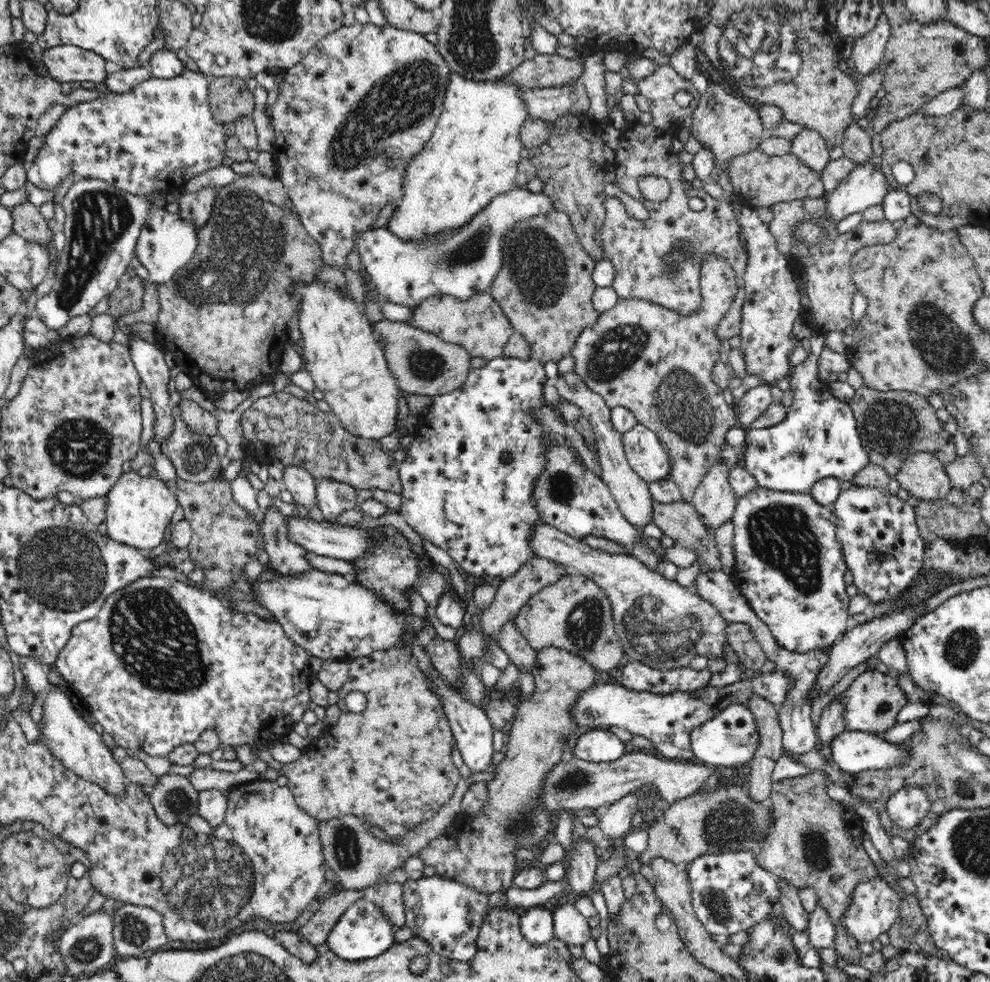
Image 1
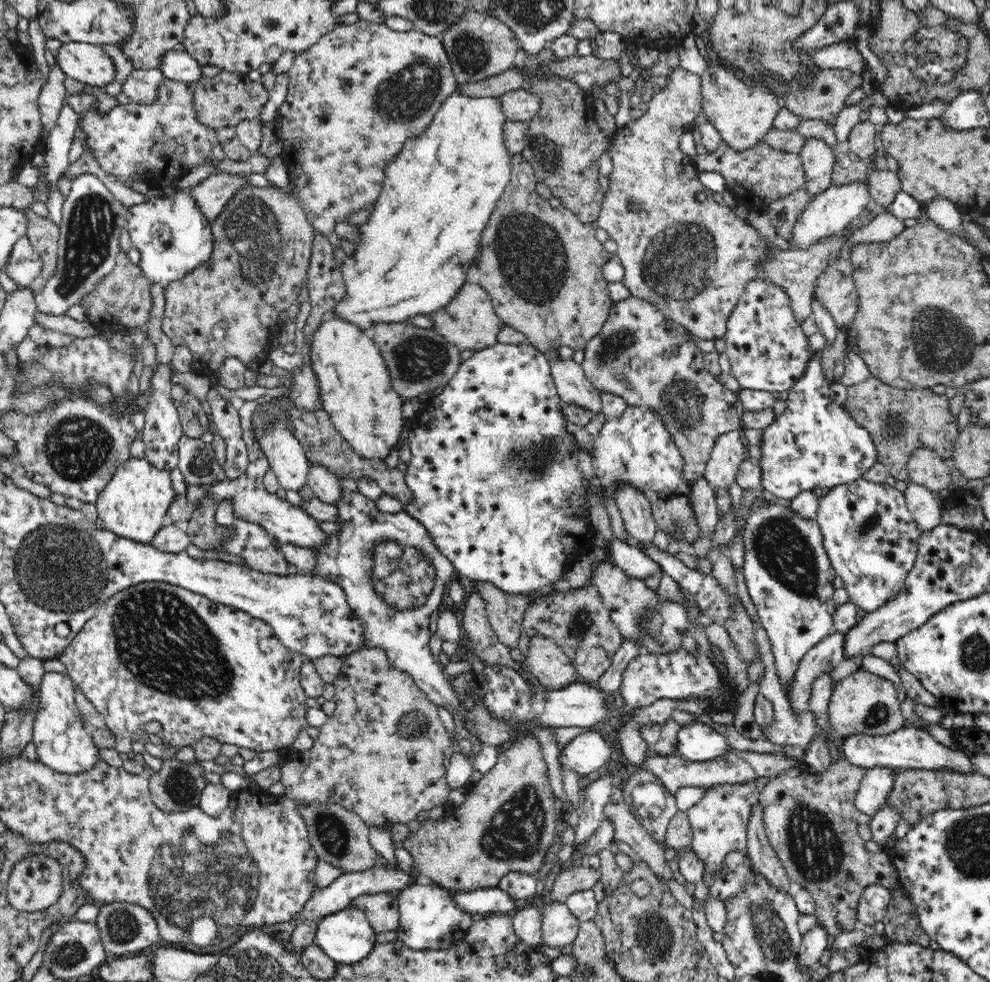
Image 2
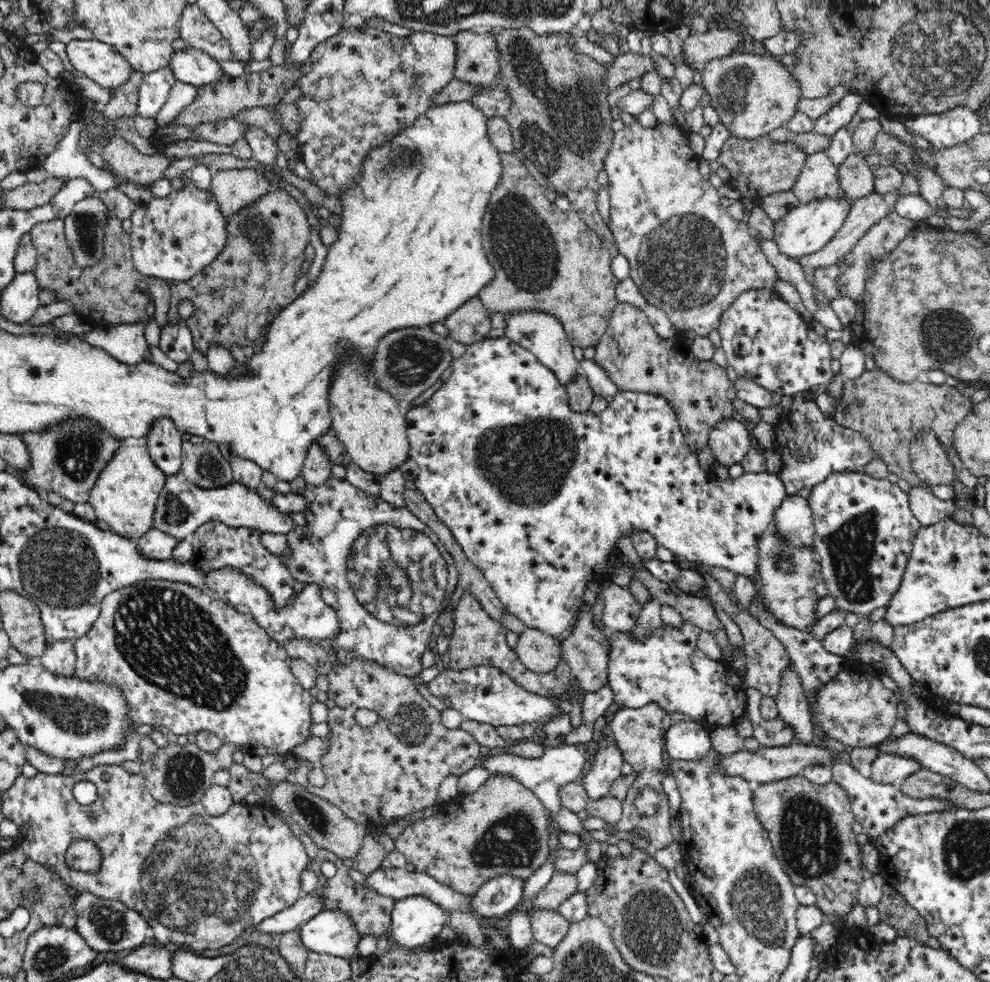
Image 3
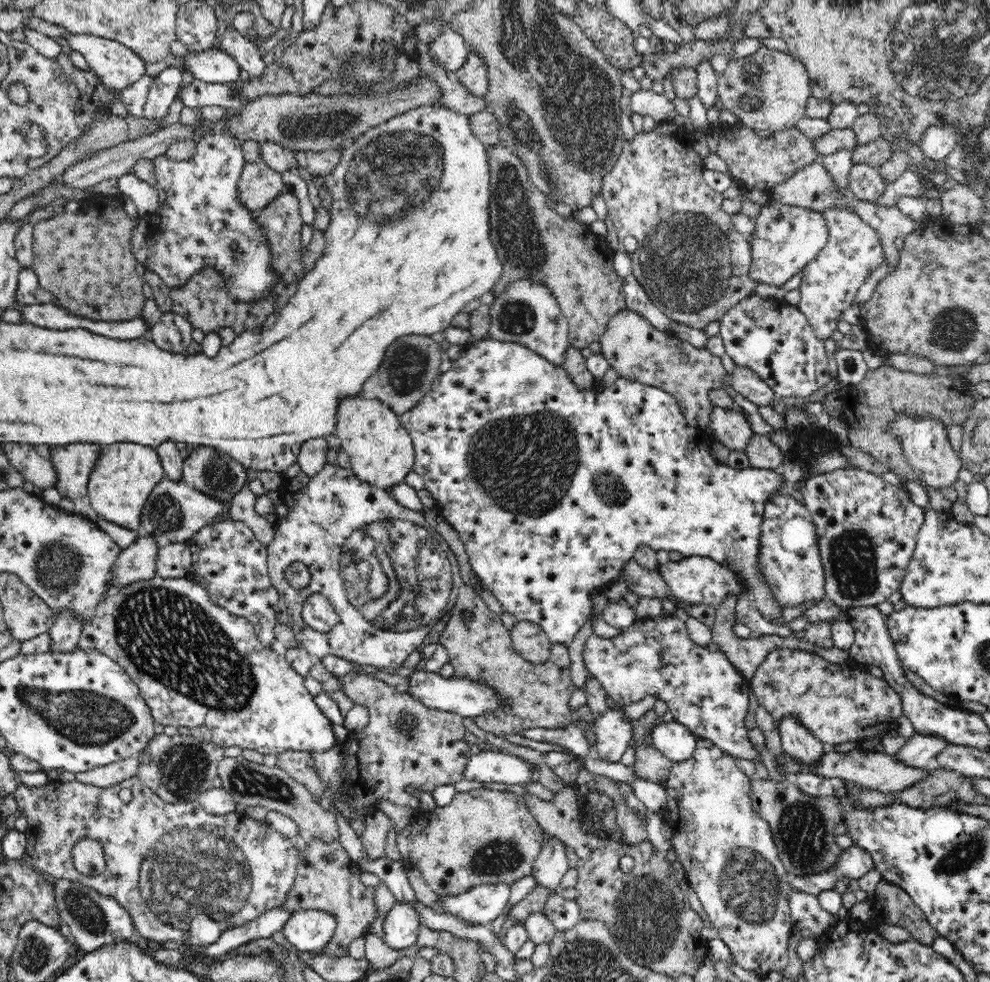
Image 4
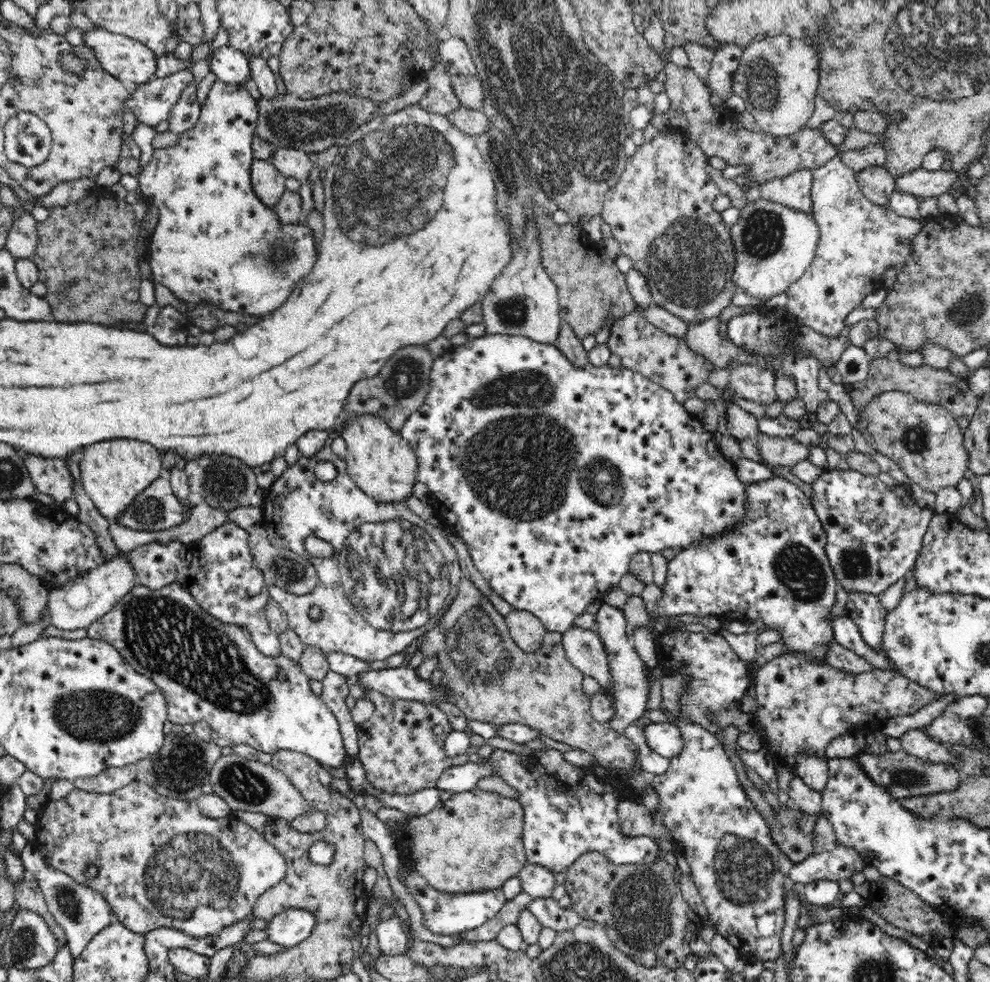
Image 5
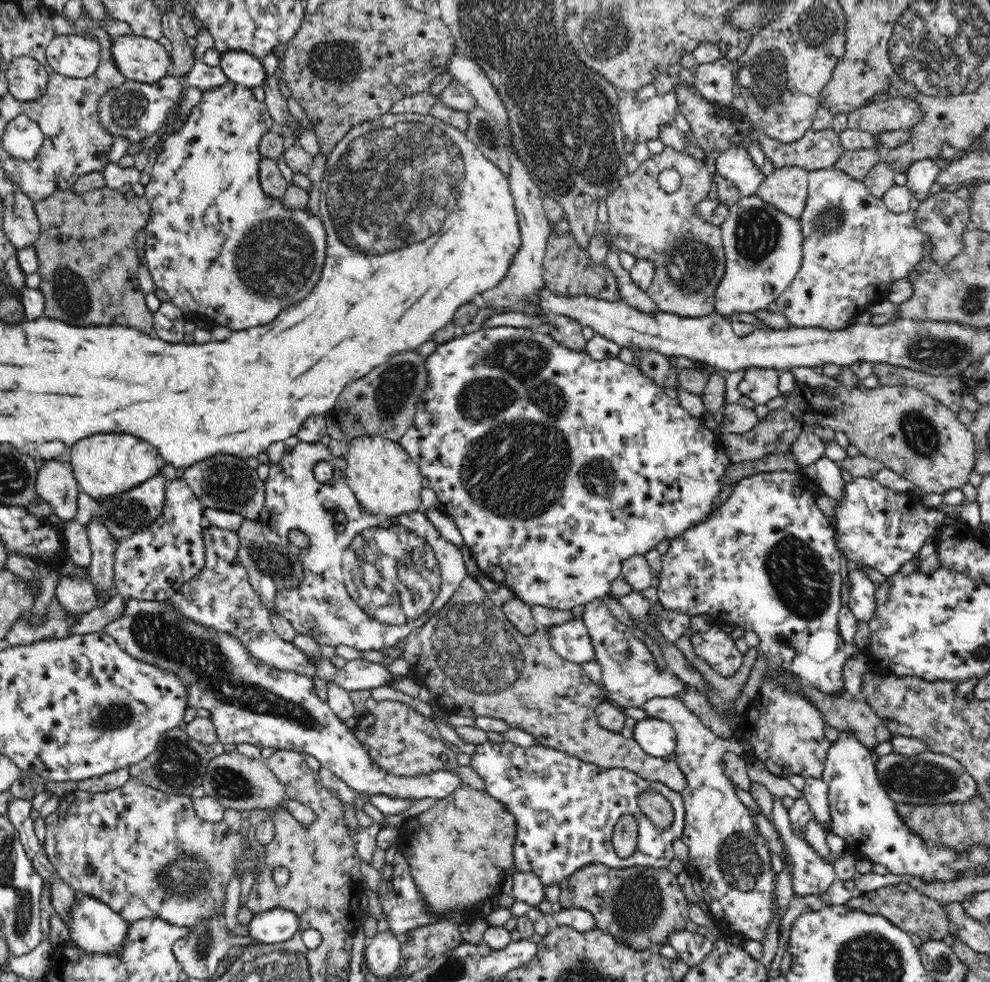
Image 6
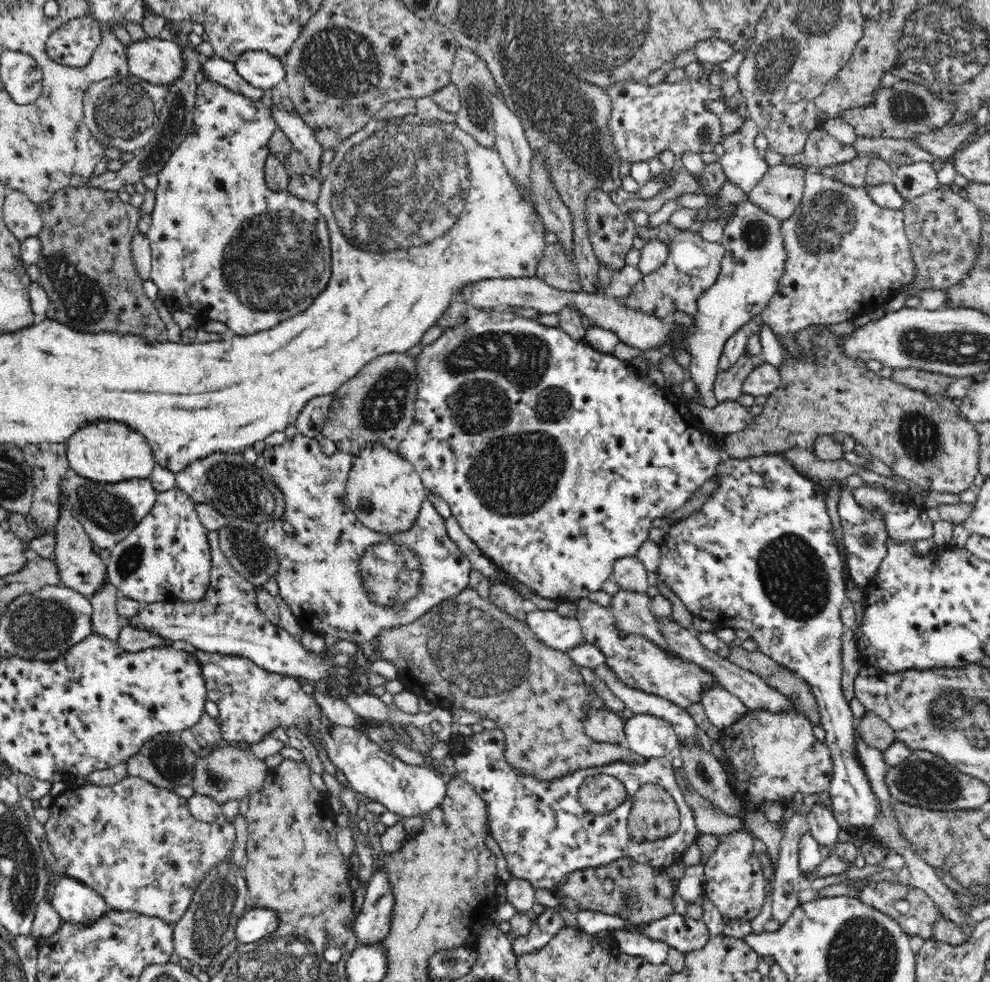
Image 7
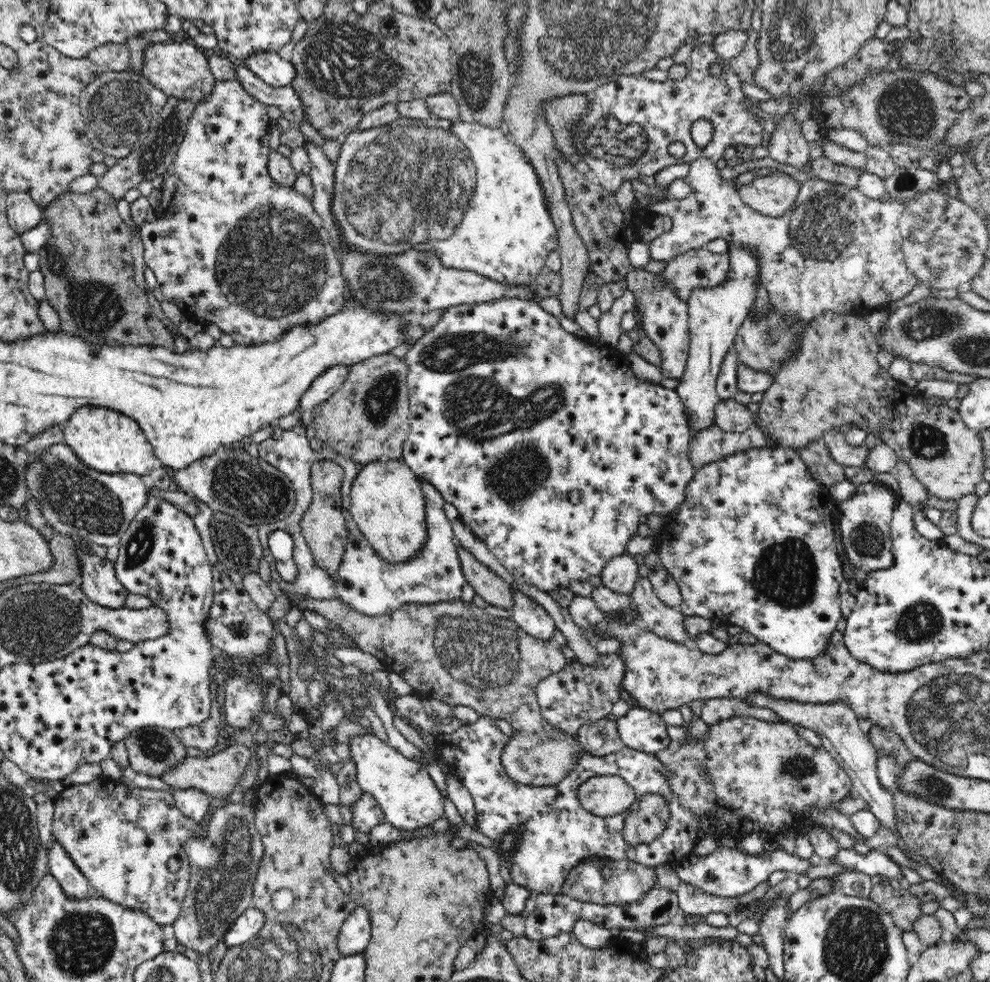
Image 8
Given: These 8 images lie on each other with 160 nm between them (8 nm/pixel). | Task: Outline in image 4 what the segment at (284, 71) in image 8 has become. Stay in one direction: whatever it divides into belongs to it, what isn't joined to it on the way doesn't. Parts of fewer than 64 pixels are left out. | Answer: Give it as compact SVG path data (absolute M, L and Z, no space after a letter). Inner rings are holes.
M218 50L192 51L186 54L184 64L180 66L182 72L191 74L195 80L208 82L209 84L230 85L240 80L240 68L226 52Z

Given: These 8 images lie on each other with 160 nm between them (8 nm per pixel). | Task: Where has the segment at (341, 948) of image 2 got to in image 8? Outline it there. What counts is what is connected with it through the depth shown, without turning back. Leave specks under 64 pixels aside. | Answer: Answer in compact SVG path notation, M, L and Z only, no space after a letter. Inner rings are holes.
M251 906L234 921L223 940L228 947L242 945L256 936L264 925L265 914Z

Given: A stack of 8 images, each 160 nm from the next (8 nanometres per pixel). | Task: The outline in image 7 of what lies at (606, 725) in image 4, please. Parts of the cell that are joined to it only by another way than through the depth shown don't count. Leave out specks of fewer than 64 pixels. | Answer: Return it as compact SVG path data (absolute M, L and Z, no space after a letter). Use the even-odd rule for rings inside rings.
M589 597L580 599L577 605L576 618L580 622L585 642L596 646L604 654L608 669L627 687L655 694L686 709L690 704L700 701L700 694L706 686L717 684L714 677L702 671L698 665L664 653L658 645L650 643L641 635L627 638L622 636L609 607L600 606Z

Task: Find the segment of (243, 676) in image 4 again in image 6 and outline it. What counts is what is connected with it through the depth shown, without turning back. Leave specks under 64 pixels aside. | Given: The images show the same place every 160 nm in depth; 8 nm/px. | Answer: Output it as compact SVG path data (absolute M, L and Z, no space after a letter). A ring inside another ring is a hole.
M126 598L124 610L119 619L109 623L103 630L118 643L118 646L136 660L154 665L162 671L174 673L188 691L186 709L205 708L216 729L217 740L220 744L252 744L262 750L275 748L291 750L304 755L314 756L320 761L321 768L330 770L339 776L356 793L367 792L376 794L383 792L390 796L411 796L411 798L446 798L464 783L454 771L437 771L432 774L418 776L418 778L399 778L389 776L379 770L368 757L368 751L358 741L355 733L346 727L346 723L338 718L329 707L327 701L322 701L318 695L312 679L304 674L280 670L275 666L267 665L252 656L242 641L227 633L218 633L210 627L202 627L198 623L182 616L167 600L138 600Z

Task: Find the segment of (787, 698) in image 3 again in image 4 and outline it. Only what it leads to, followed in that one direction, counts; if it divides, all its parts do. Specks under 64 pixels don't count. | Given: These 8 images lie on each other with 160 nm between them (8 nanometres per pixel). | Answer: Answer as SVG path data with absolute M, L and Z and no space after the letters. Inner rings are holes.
M793 714L782 716L778 721L781 746L786 753L806 767L816 765L827 747L820 742Z

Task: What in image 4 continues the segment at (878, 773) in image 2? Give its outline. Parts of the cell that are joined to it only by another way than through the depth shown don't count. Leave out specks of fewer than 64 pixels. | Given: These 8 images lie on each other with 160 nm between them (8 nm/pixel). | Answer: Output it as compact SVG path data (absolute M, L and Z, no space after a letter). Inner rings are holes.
M915 733L892 757L905 766L924 770L933 766L936 756L946 747L946 741L940 737Z

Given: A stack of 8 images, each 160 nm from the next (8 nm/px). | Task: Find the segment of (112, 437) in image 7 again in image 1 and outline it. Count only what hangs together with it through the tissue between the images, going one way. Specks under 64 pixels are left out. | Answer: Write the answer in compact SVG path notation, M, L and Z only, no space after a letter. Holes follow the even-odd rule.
M125 472L116 481L108 494L108 509L106 509L105 524L108 536L112 540L131 546L135 550L152 550L162 544L166 529L169 529L179 503L172 489L165 482L158 480L154 473Z

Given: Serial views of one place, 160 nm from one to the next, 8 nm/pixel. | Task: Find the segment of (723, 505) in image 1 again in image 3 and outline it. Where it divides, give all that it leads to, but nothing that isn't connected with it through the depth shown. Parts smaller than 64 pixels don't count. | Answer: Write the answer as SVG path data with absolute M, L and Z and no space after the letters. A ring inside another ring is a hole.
M732 417L719 422L709 434L714 460L726 468L740 464L754 445L748 428Z

